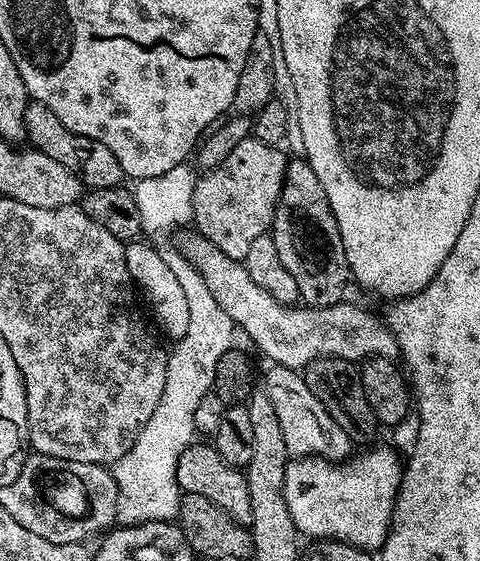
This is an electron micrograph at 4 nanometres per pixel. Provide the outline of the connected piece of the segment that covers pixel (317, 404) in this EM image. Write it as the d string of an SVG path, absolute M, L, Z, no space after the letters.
M275 364L269 368L264 392L268 399L272 399L276 419L280 419L280 431L284 431L287 454L294 459L320 457L335 463L345 462L351 456L352 442L341 420L326 408L326 402L316 396L312 387L308 387L305 376L299 370Z

